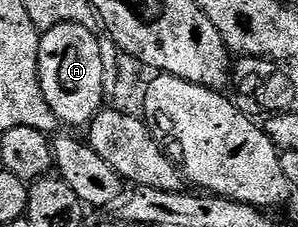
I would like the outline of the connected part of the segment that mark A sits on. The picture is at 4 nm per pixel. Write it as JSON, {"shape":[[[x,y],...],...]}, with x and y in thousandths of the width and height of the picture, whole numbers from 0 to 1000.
{"shape":[[[205,101],[138,150],[131,194],[131,352],[171,493],[198,524],[208,559],[295,559],[346,480],[339,445],[359,432],[349,396],[342,172],[322,145],[258,101]]]}

